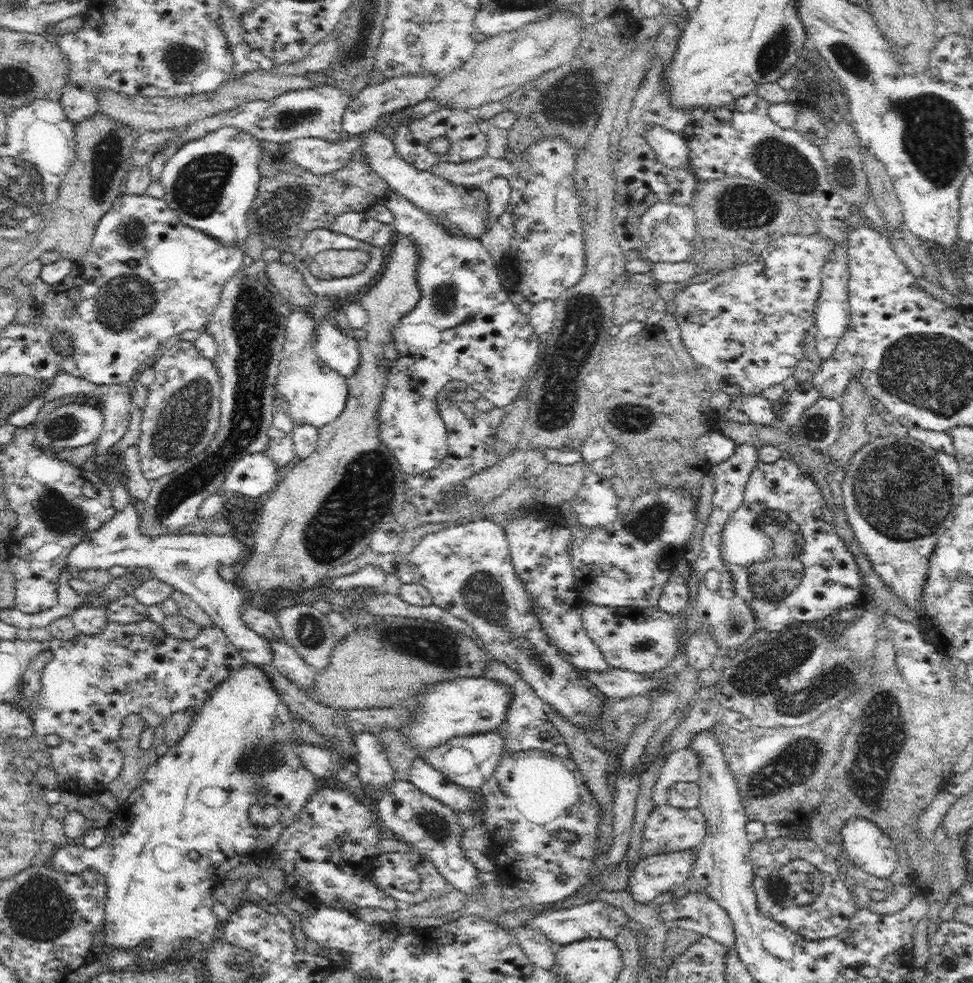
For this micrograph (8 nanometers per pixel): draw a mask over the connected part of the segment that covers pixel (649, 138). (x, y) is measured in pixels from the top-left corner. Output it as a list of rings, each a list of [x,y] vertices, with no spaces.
[[[648,124],[644,128],[644,138],[666,167],[690,170],[690,149],[681,133],[672,132],[659,124]]]

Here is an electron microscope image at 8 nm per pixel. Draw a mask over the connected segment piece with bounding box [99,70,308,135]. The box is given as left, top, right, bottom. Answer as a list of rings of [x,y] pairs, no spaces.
[[[254,70],[248,72],[246,76],[237,78],[231,75],[214,92],[200,93],[198,95],[186,95],[183,97],[144,97],[142,95],[122,95],[110,89],[102,89],[99,92],[99,111],[103,111],[112,119],[124,121],[132,125],[135,134],[146,130],[158,130],[166,128],[176,128],[182,130],[190,126],[197,120],[228,112],[245,102],[256,99],[270,100],[288,92],[292,88],[304,89],[308,87],[308,81],[305,75],[286,75],[276,74],[275,72],[265,70]]]

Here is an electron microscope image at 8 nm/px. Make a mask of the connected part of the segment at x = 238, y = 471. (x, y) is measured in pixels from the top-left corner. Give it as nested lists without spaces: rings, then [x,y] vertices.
[[[265,452],[245,454],[234,462],[224,478],[224,488],[245,498],[270,494],[281,479],[281,471]]]

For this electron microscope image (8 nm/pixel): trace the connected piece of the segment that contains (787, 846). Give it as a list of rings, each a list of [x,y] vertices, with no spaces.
[[[765,838],[751,850],[751,862],[754,868],[755,893],[758,909],[772,921],[781,924],[792,932],[797,932],[806,940],[830,938],[844,932],[861,906],[843,874],[839,873],[836,861],[828,860],[825,853],[812,839]]]

